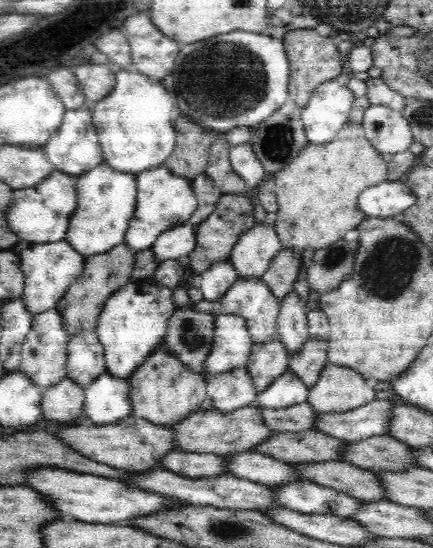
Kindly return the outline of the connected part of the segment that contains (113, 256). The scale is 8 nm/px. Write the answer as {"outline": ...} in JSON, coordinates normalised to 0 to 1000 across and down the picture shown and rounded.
{"outline":[[[286,440],[249,458],[199,471],[189,502],[150,531],[148,542],[129,557],[145,575],[159,613],[176,606],[222,606],[226,577],[242,547],[300,509],[312,491],[312,458]]]}

